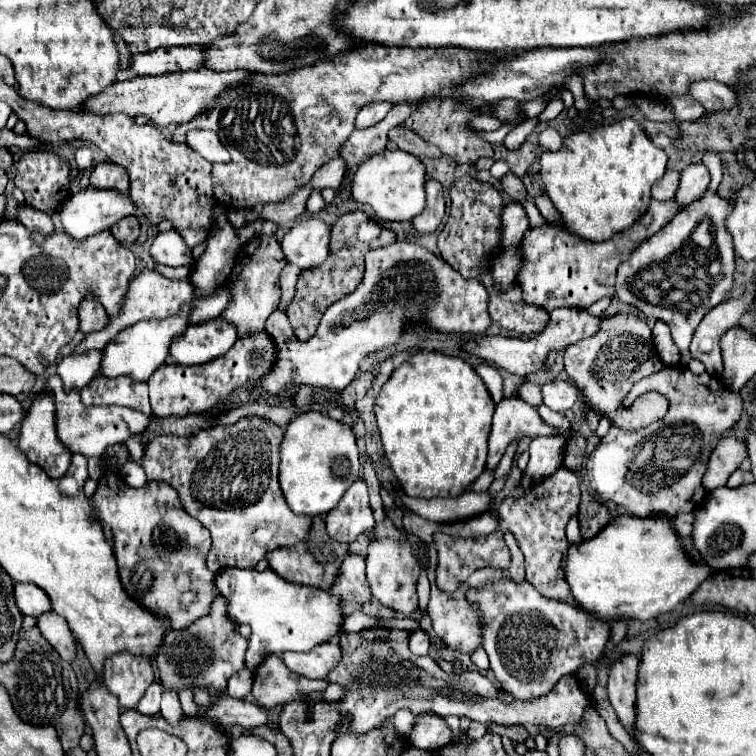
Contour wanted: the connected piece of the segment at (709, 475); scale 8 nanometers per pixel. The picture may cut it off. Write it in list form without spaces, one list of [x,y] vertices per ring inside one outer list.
[[[722,437],[716,449],[712,451],[708,471],[704,473],[704,487],[708,491],[722,487],[746,457],[748,457],[748,445],[744,439]]]

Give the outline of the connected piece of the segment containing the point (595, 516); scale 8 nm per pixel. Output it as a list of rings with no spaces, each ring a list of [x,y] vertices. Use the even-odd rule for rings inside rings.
[[[584,491],[584,497],[582,497],[582,503],[580,503],[578,521],[580,521],[582,537],[584,539],[592,539],[604,529],[604,525],[610,523],[610,513],[608,513],[604,503],[596,501],[590,493]]]

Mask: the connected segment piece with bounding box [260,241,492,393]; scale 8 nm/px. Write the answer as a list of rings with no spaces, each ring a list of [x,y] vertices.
[[[396,241],[390,247],[368,251],[362,283],[356,291],[326,309],[314,339],[304,343],[296,341],[280,305],[272,311],[266,321],[266,331],[280,347],[280,357],[272,373],[262,379],[260,389],[280,393],[288,385],[312,385],[342,391],[354,379],[360,361],[364,361],[370,353],[396,345],[404,337],[406,325],[426,323],[430,331],[448,335],[486,331],[492,325],[486,303],[488,291],[484,285],[464,279],[426,247]]]

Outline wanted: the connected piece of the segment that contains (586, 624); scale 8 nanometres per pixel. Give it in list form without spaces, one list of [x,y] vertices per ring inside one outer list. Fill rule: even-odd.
[[[498,581],[486,589],[468,589],[468,601],[478,605],[484,621],[484,651],[502,689],[518,701],[546,695],[562,675],[602,657],[610,641],[610,623],[598,621],[578,605],[542,597],[532,585]]]

